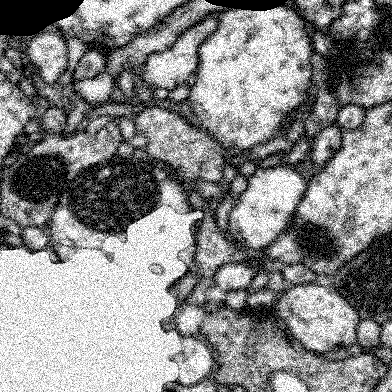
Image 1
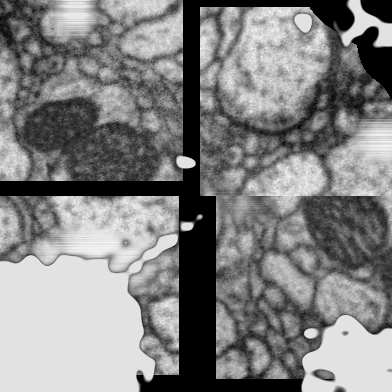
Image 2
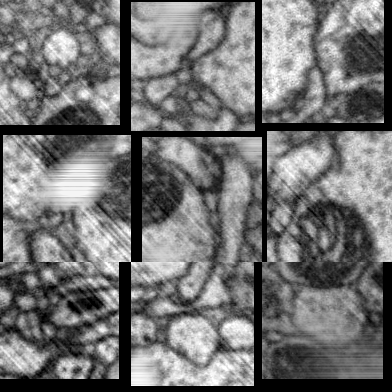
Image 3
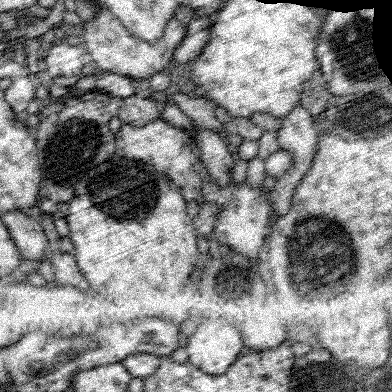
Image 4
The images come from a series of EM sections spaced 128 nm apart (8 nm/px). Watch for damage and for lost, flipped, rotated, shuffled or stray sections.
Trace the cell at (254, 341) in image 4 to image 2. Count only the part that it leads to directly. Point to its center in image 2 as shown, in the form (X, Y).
(259, 357)

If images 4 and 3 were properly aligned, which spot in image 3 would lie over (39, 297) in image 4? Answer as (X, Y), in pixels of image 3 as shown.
(36, 281)

